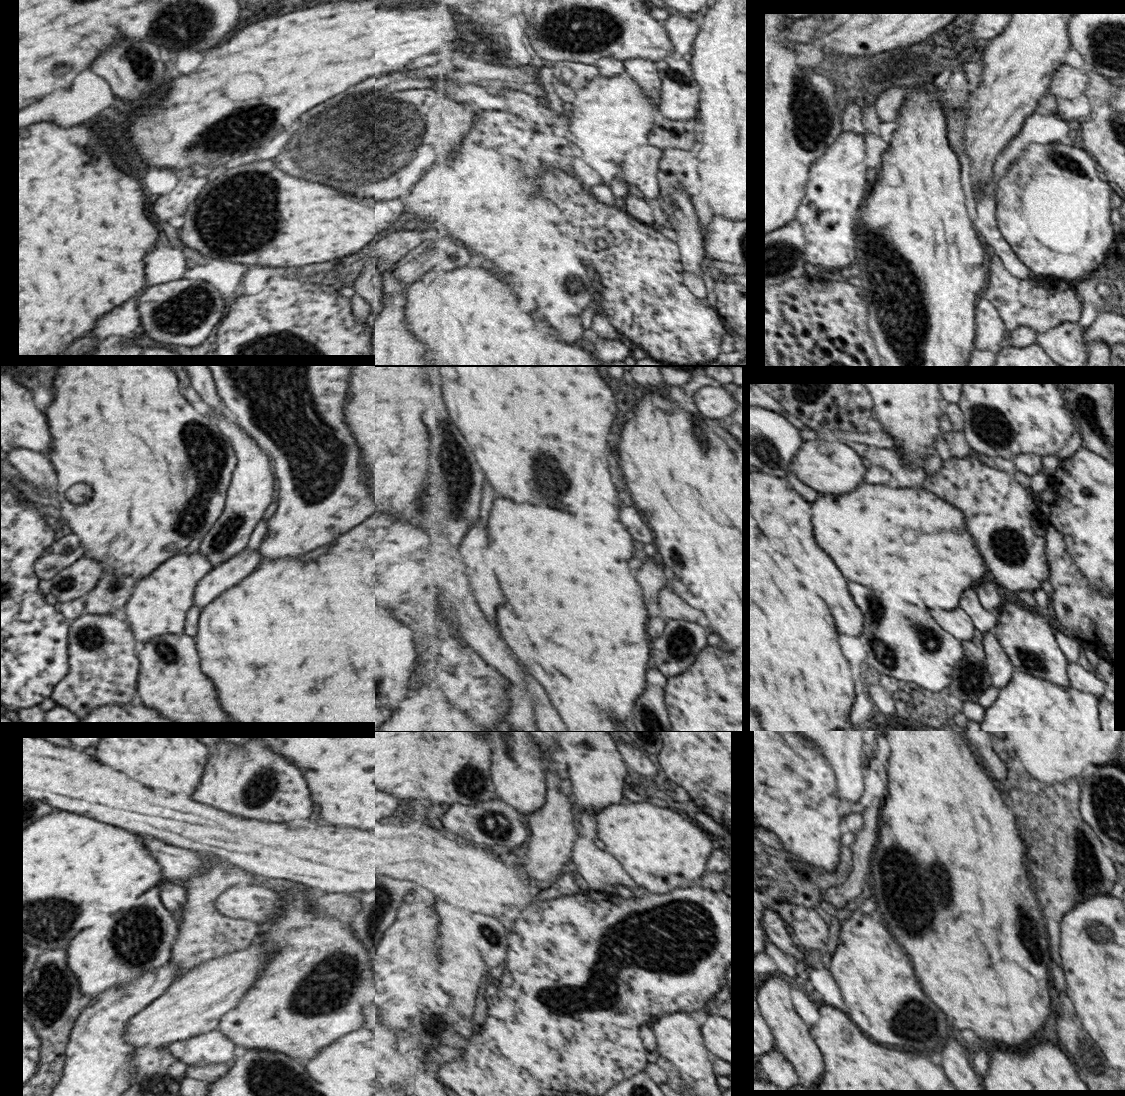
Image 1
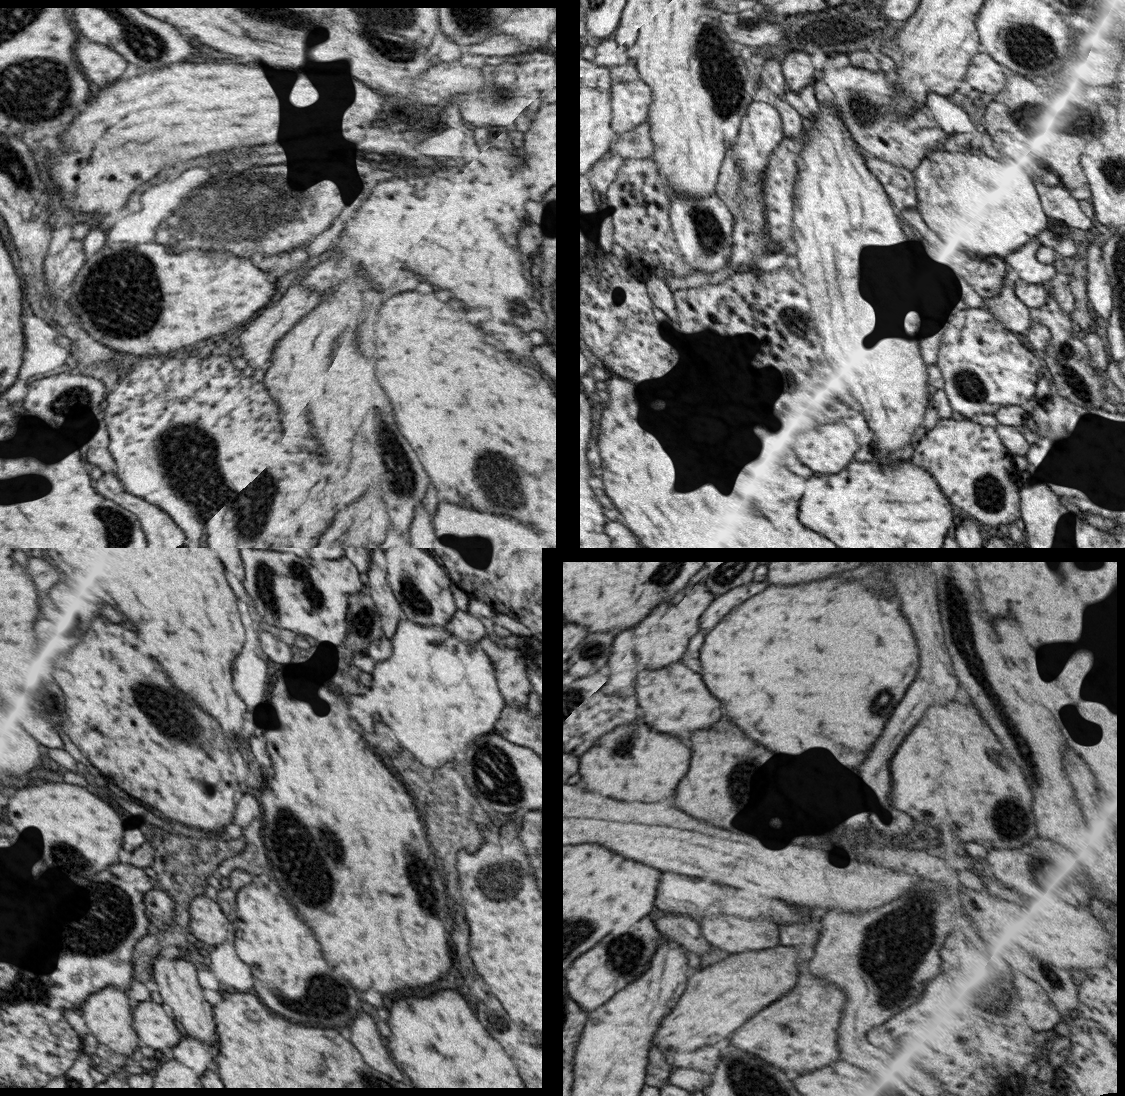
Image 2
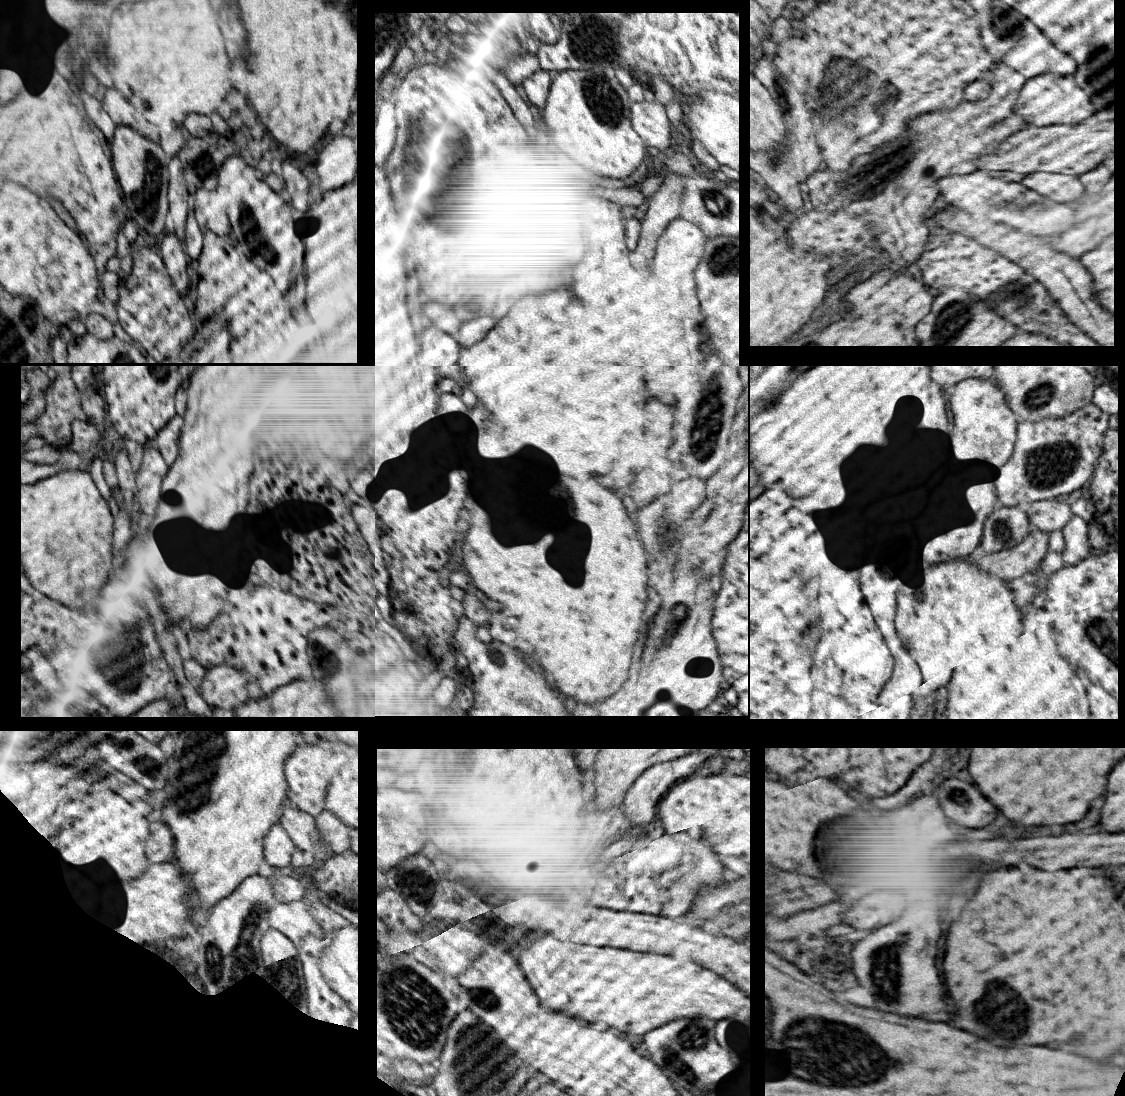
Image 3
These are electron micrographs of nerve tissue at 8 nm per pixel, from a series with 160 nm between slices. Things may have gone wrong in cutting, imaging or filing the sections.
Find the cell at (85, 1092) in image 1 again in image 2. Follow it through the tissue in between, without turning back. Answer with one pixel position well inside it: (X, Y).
(608, 1068)

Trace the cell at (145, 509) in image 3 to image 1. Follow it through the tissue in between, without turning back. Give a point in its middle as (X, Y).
(993, 333)

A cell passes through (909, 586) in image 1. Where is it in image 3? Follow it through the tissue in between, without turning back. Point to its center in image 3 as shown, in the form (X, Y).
(264, 339)

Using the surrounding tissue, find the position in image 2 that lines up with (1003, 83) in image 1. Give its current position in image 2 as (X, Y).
(897, 63)

